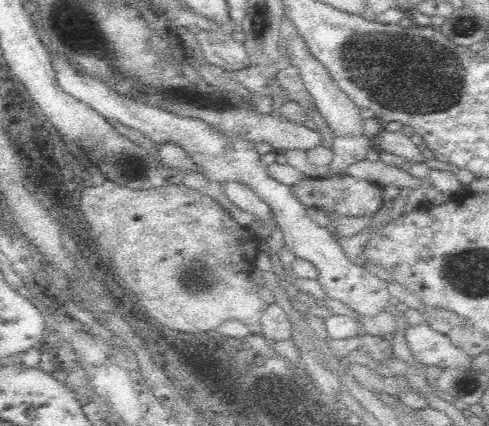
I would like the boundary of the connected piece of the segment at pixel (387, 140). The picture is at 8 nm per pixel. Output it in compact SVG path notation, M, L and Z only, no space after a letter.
M382 131L373 138L373 147L381 152L388 152L405 158L408 162L422 163L425 158L422 150L412 143L410 137L399 132Z

